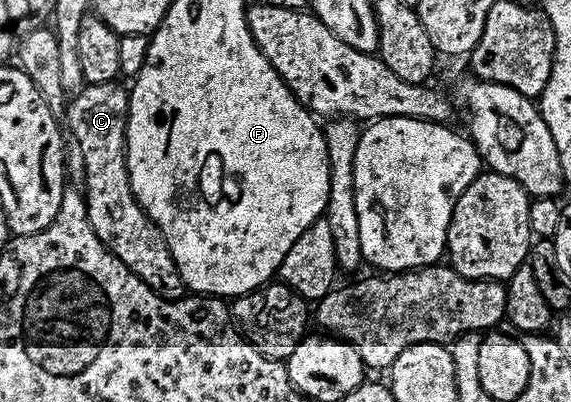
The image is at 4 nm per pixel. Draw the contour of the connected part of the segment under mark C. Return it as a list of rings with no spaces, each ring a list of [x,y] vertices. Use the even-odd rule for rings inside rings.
[[[111,82],[109,84],[86,84],[85,87],[75,95],[79,96],[76,97],[75,100],[71,99],[69,101],[68,107],[64,112],[64,120],[66,118],[67,122],[70,123],[70,132],[74,135],[71,136],[73,143],[78,144],[80,146],[80,154],[84,154],[84,174],[86,175],[84,187],[86,189],[88,216],[92,222],[92,230],[96,230],[96,234],[104,241],[106,247],[116,254],[116,258],[120,258],[120,262],[127,264],[153,292],[158,293],[159,296],[163,296],[165,300],[180,300],[184,295],[184,285],[182,275],[179,274],[176,262],[172,258],[172,250],[168,250],[168,242],[164,238],[162,231],[158,229],[158,225],[154,224],[150,215],[138,205],[138,199],[134,197],[134,191],[130,185],[130,175],[128,174],[128,166],[126,165],[126,119],[130,113],[130,93],[125,87],[122,89],[120,85],[121,83],[118,82]]]

